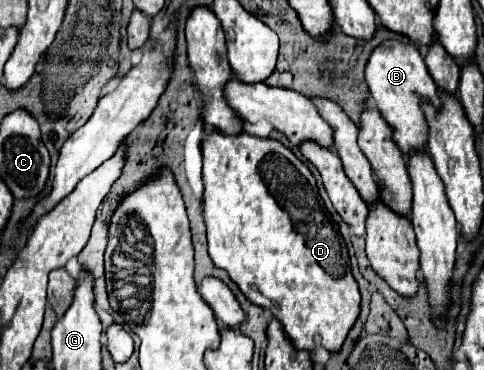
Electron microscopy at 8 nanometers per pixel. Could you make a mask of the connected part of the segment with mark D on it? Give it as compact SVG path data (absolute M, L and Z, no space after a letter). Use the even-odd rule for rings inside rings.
M214 128L206 130L202 156L202 216L206 222L208 252L212 262L218 268L224 268L244 292L244 296L256 306L280 306L280 310L272 310L272 314L282 322L284 332L296 348L312 350L316 346L316 340L320 340L326 350L338 352L348 330L360 314L360 292L350 272L346 244L340 238L332 218L324 214L324 202L318 194L316 178L310 168L278 140L250 136L248 132L226 136Z

